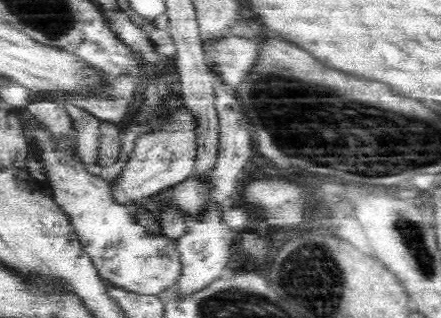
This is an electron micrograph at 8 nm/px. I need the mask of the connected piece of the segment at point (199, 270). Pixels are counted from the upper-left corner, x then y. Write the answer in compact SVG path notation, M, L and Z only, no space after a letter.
M217 207L216 209L211 209L210 213L205 213L205 218L201 219L200 221L193 222L194 225L182 236L176 239L176 251L179 253L179 259L181 259L181 272L180 277L178 278L178 281L175 284L175 287L182 292L182 294L191 294L191 292L195 292L195 290L201 290L203 286L207 286L209 282L213 280L213 278L217 278L217 276L221 276L223 274L223 270L227 268L227 262L229 262L229 257L231 256L231 245L234 243L234 234L230 232L229 229L225 229L225 225L219 221L219 210L220 207Z

